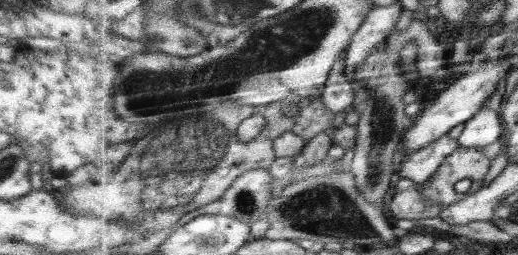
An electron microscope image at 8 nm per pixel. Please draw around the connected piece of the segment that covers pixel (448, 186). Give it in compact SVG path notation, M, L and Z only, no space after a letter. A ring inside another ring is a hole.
M459 146L432 177L421 184L419 191L429 201L443 203L447 208L455 202L464 201L469 193L477 193L491 172L491 164L491 158L480 147ZM465 178L473 181L471 190L467 193L455 191L455 186Z

